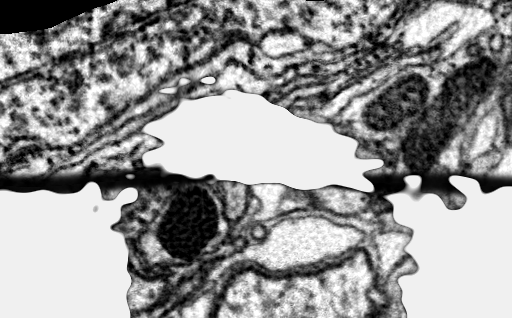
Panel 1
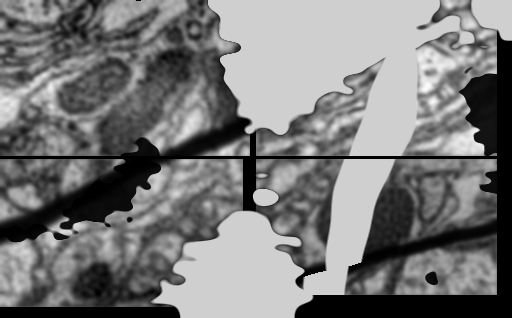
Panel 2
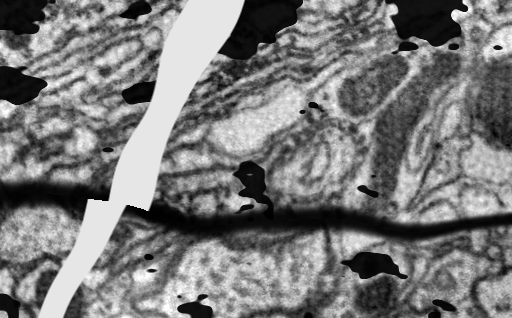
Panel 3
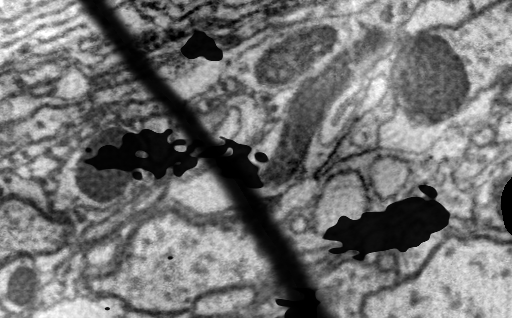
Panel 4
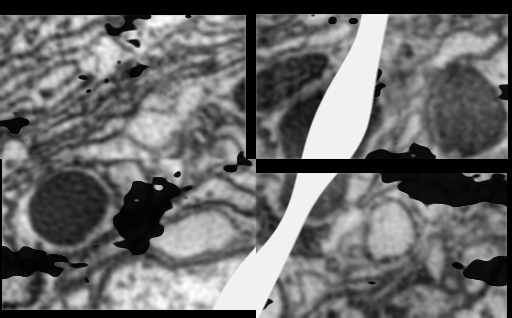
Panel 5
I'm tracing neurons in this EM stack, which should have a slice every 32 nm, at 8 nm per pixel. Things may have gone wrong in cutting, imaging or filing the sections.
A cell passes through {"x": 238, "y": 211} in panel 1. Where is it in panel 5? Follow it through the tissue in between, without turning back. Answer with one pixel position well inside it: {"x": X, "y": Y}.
{"x": 129, "y": 176}

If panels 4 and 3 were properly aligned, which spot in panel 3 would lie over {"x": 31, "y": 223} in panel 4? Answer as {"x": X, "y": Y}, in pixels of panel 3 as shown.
{"x": 55, "y": 221}

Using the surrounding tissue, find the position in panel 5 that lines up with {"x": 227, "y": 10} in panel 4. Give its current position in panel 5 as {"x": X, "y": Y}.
{"x": 200, "y": 39}

